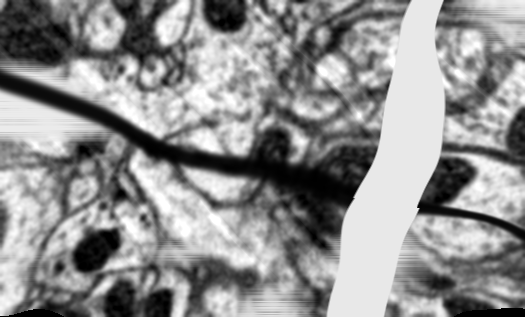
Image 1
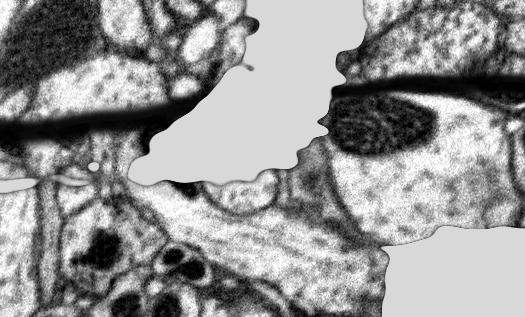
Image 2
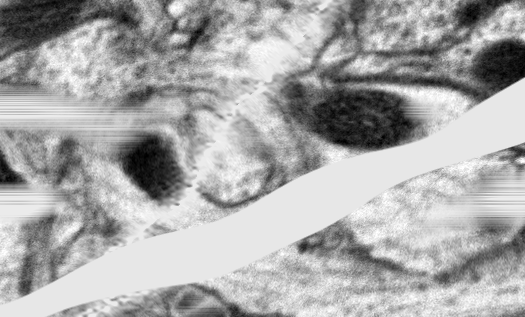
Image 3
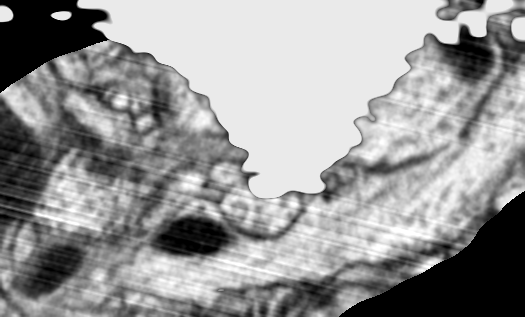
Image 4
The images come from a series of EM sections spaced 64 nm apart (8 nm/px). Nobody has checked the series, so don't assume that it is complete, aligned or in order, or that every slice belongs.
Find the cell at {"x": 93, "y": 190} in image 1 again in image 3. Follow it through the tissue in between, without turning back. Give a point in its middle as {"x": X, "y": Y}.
{"x": 64, "y": 222}

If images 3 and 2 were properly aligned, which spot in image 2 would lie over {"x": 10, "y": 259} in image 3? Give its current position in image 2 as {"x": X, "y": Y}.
{"x": 18, "y": 236}

